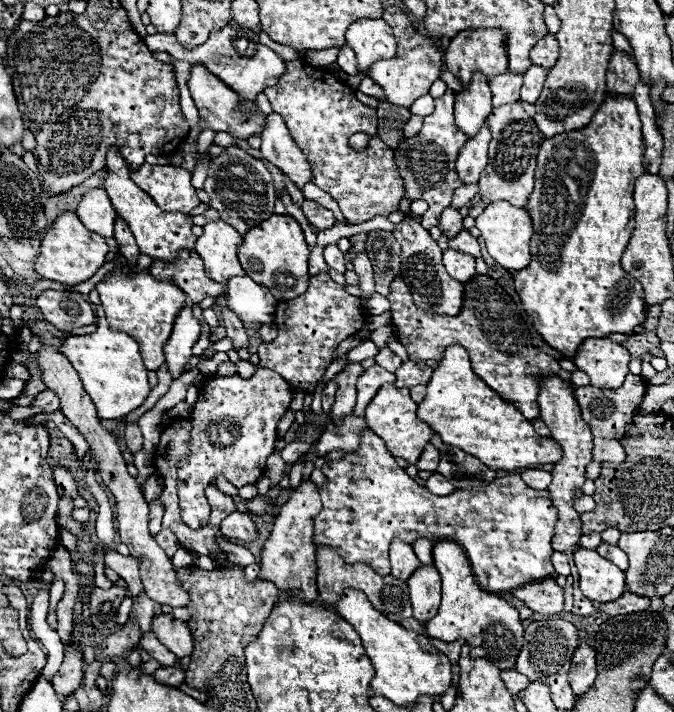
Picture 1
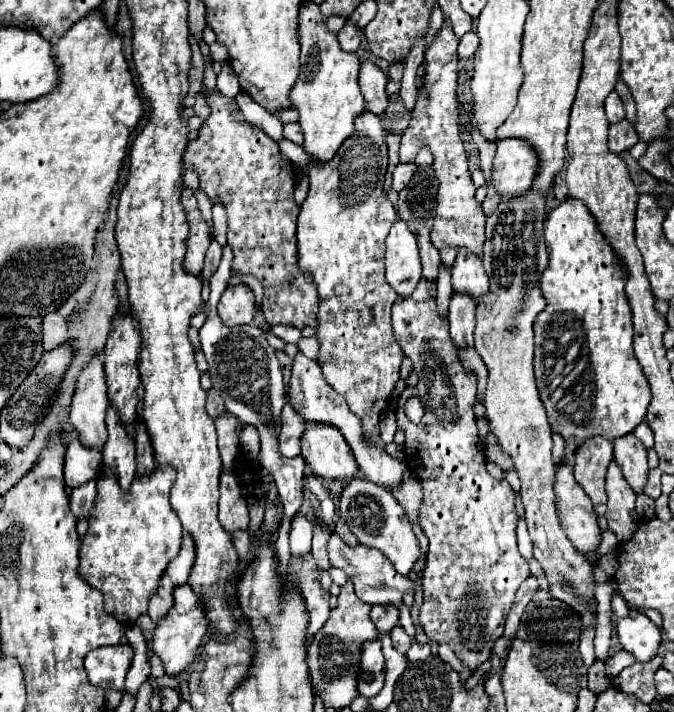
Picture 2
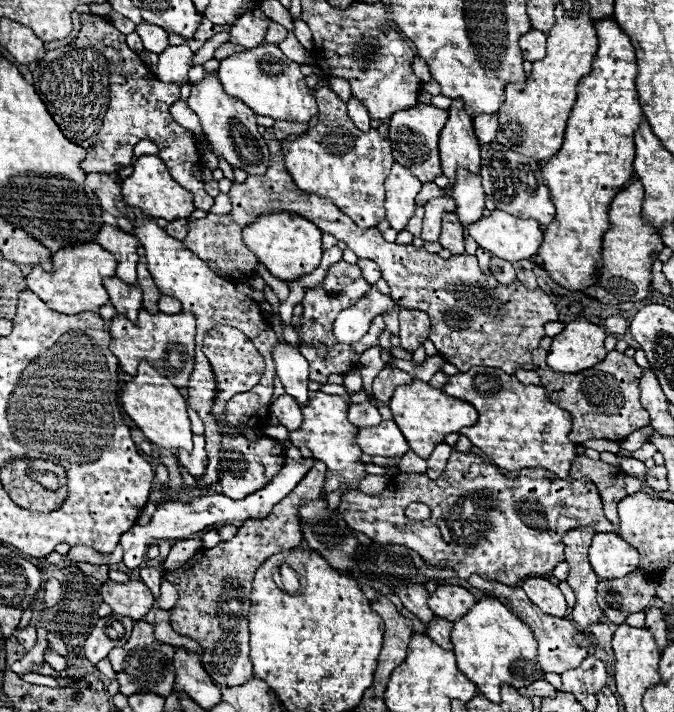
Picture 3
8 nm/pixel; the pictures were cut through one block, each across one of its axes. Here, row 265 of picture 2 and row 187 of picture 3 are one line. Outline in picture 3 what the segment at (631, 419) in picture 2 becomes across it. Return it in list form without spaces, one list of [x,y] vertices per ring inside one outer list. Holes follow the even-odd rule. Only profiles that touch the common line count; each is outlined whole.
[[[602,18],[594,22],[598,34],[598,54],[594,56],[594,66],[588,76],[578,84],[578,98],[568,116],[564,144],[554,154],[548,164],[542,166],[544,184],[550,188],[550,198],[556,206],[556,216],[550,226],[544,230],[544,242],[538,248],[538,254],[544,260],[544,270],[568,290],[584,290],[590,284],[596,284],[600,268],[600,250],[602,236],[610,228],[608,206],[612,198],[634,178],[634,134],[644,120],[642,108],[636,94],[636,52],[630,38],[620,30],[612,18]]]

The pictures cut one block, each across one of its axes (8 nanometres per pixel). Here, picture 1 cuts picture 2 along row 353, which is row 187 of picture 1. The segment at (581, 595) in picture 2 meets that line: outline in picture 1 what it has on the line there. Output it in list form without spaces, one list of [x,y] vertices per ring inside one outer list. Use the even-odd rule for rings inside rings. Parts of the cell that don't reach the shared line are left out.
[[[514,102],[512,106],[494,108],[486,124],[492,132],[492,140],[490,140],[488,166],[484,174],[480,174],[480,180],[478,180],[480,200],[486,204],[496,202],[496,200],[508,200],[510,204],[524,208],[534,188],[536,154],[538,154],[538,148],[544,136],[532,122],[532,116],[528,116],[518,102]]]

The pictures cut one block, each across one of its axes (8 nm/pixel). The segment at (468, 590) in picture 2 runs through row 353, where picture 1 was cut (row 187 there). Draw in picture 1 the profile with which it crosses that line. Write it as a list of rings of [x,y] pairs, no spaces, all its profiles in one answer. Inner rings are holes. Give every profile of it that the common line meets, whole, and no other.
[[[446,90],[442,98],[436,98],[436,110],[424,118],[424,126],[418,132],[418,138],[422,142],[400,142],[398,148],[394,150],[394,162],[398,166],[400,176],[404,178],[406,198],[428,202],[428,210],[420,220],[420,224],[428,230],[432,226],[438,226],[442,210],[450,206],[452,194],[460,186],[460,180],[456,178],[454,162],[456,162],[458,150],[468,140],[468,136],[460,132],[454,124],[454,92],[452,90]],[[436,156],[446,156],[446,158],[436,158]]]

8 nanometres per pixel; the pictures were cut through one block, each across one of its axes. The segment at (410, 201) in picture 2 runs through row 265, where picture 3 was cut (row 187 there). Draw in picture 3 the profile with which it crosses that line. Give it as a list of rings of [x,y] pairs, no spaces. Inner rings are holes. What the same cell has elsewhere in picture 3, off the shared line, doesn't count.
[[[426,182],[422,184],[422,190],[416,196],[416,206],[424,206],[424,202],[428,202],[430,198],[438,198],[438,196],[444,196],[444,190],[438,188],[434,182]]]

